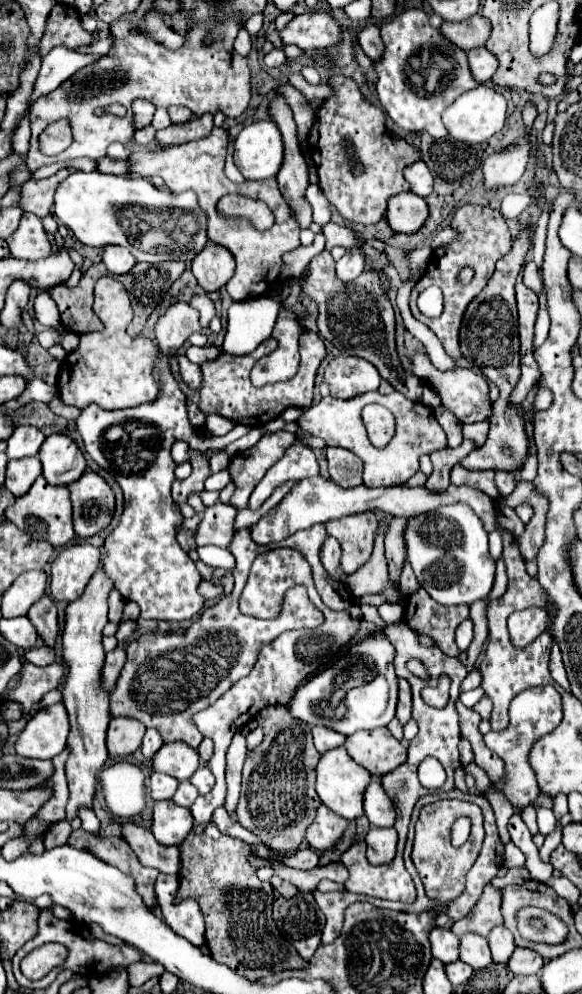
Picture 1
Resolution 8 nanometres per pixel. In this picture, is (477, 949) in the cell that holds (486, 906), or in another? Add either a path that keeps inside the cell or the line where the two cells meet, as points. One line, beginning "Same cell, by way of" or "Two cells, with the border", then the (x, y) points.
Two cells, with the border (460, 938), (463, 935), (465, 935), (465, 933), (477, 933), (477, 935), (482, 935), (483, 937), (487, 938)

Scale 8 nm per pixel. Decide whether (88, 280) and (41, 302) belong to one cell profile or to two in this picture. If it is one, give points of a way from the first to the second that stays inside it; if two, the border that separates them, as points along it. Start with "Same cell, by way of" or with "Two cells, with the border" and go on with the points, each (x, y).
Two cells, with the border (47, 291), (48, 294), (51, 296), (51, 299), (53, 299), (53, 301), (55, 301), (55, 303), (57, 304), (63, 329)

